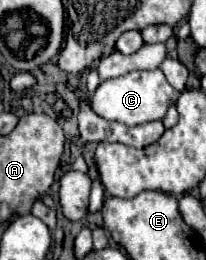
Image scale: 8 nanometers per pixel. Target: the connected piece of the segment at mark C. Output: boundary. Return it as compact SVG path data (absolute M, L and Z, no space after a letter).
M160 69L154 71L132 71L116 79L108 79L98 85L90 99L90 107L96 115L108 119L108 121L118 121L124 125L140 125L156 119L164 119L168 105L172 105L178 99L180 91L176 91L164 77Z

